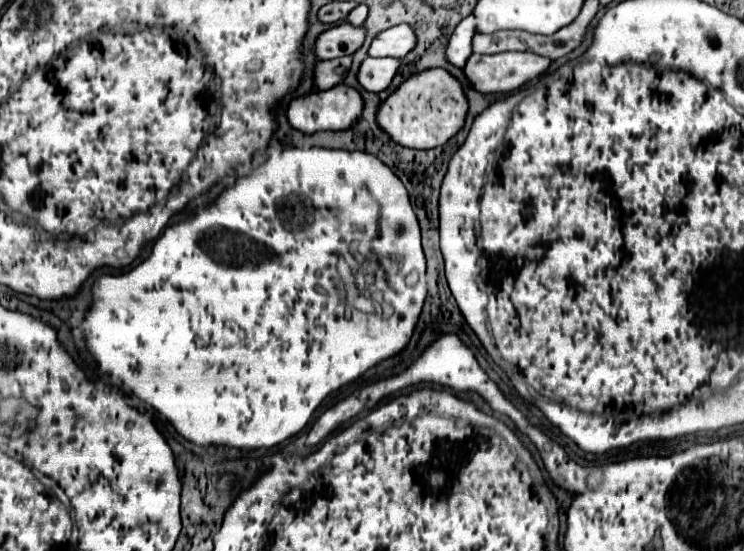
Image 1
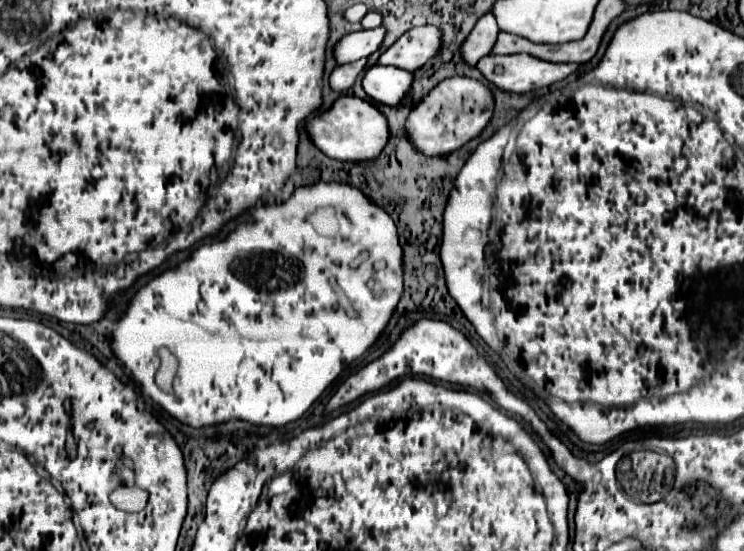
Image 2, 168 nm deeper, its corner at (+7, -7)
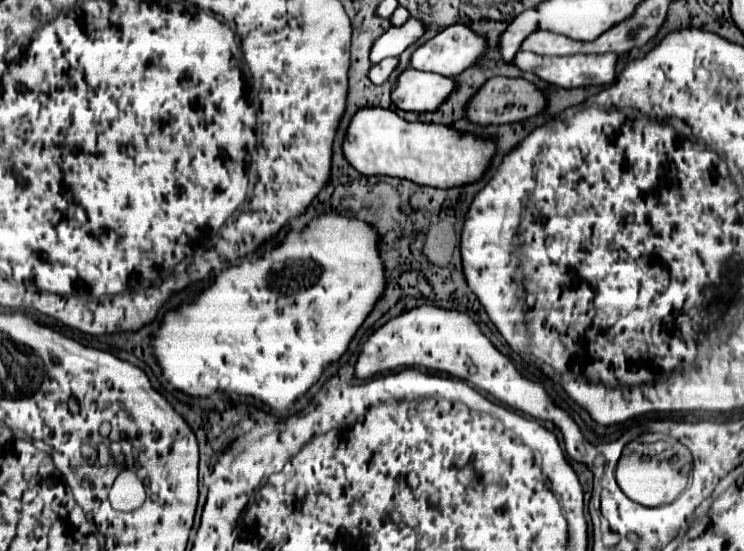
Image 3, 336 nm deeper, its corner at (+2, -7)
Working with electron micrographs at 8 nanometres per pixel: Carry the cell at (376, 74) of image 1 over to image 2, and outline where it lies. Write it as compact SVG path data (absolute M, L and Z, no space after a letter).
M371 66L363 74L363 90L381 104L397 104L411 88L413 76L397 66Z

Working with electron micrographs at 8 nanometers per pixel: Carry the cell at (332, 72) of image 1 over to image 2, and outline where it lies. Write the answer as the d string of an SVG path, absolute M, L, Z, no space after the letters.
M357 60L357 62L351 62L351 64L343 64L343 66L337 66L331 76L329 76L329 86L331 90L337 90L337 92L345 92L353 86L355 78L365 70L365 62L367 60Z

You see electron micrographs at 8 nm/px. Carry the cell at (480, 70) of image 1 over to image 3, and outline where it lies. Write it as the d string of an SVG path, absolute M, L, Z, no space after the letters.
M518 52L514 64L524 72L534 72L544 82L562 86L562 88L578 88L578 86L606 86L616 78L618 54L572 54L572 56L540 56L534 52Z

